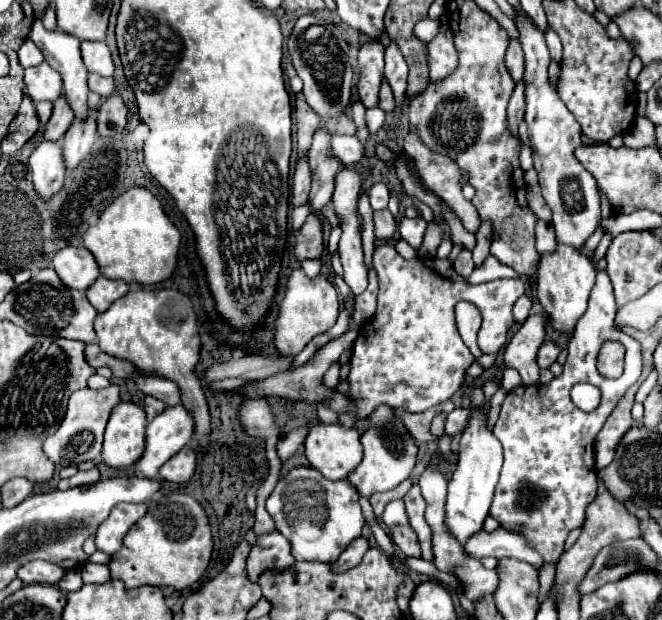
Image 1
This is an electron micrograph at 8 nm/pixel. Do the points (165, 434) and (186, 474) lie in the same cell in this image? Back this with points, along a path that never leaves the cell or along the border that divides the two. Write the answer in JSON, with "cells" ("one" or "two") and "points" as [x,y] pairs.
{"cells":"two","points":[[159,480],[159,469],[168,460],[170,460],[172,456],[175,456],[180,450],[182,450],[184,446],[190,445]]}

